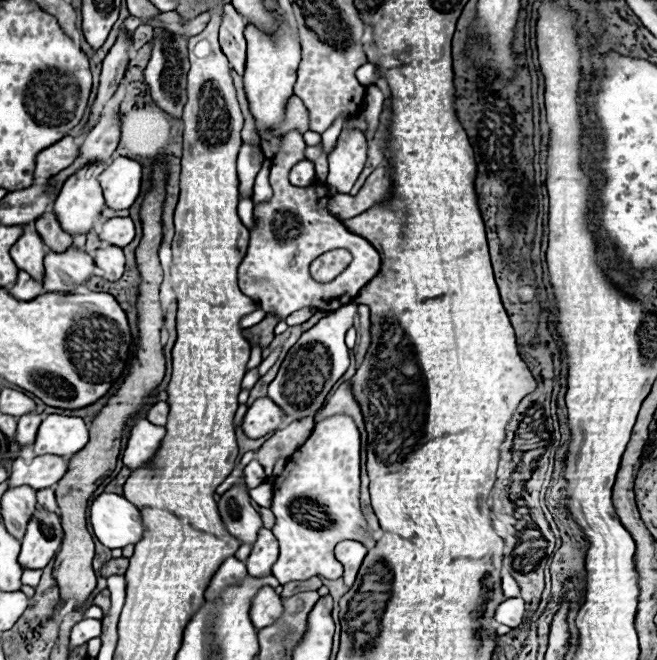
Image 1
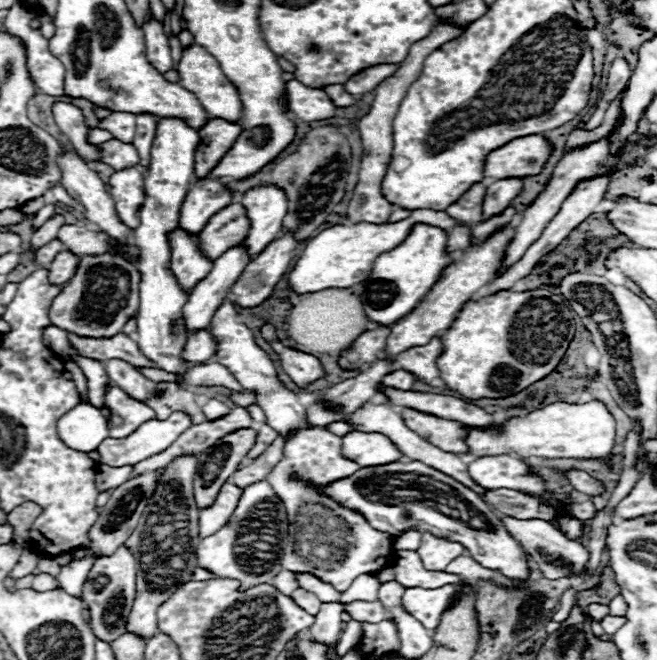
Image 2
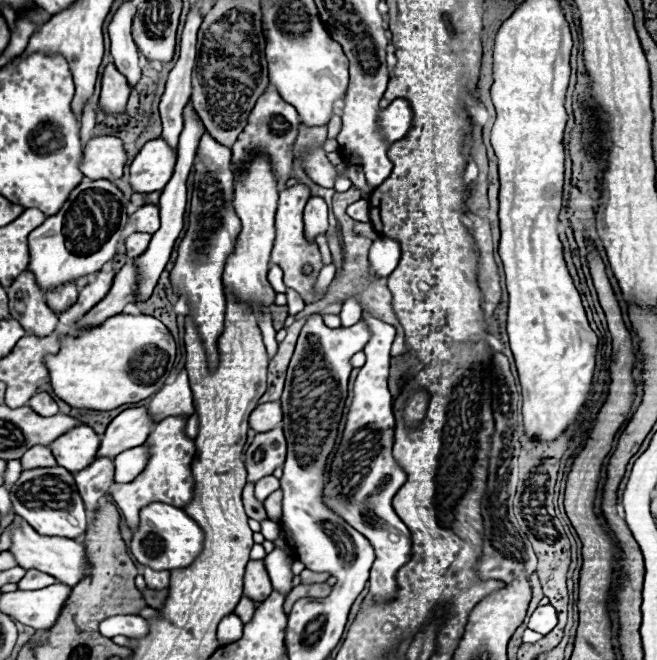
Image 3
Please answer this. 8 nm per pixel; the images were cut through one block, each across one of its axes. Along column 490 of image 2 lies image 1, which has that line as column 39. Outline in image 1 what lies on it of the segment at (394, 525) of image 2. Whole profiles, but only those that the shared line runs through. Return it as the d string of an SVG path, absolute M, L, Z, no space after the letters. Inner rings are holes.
M38 508L28 524L26 536L22 538L22 550L18 554L18 564L22 568L40 570L58 552L62 542L62 526L56 514Z

